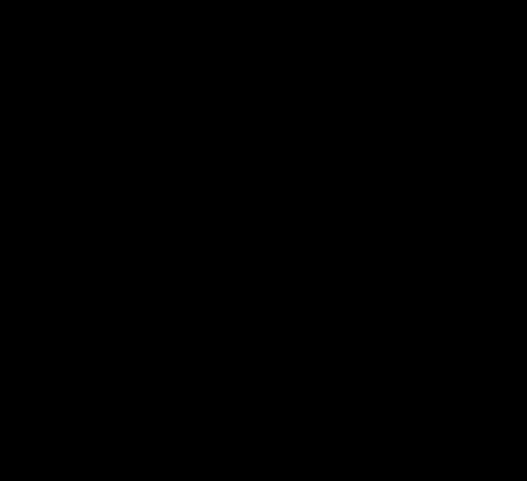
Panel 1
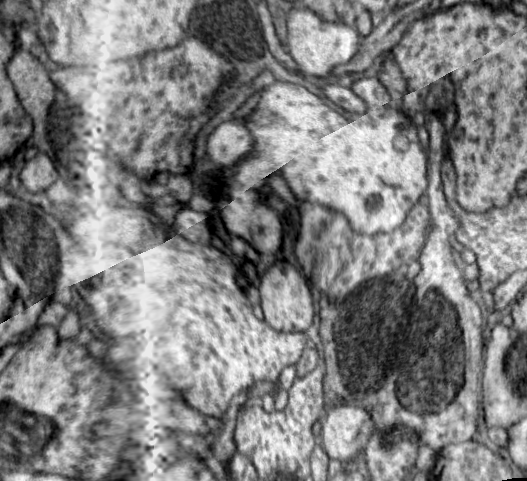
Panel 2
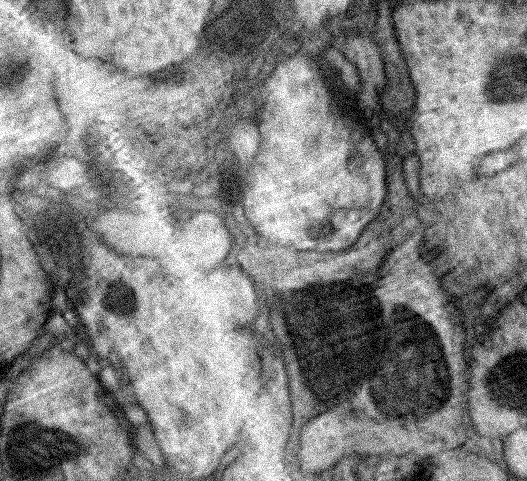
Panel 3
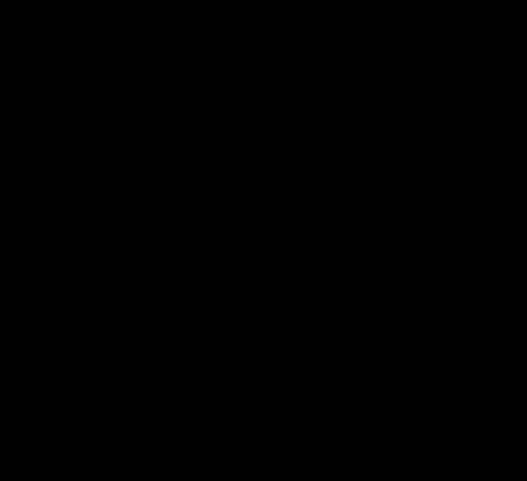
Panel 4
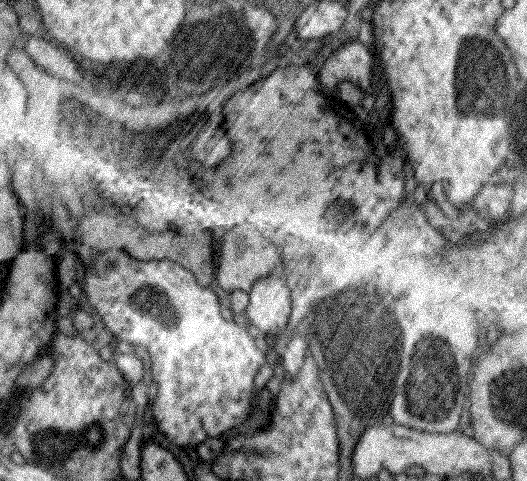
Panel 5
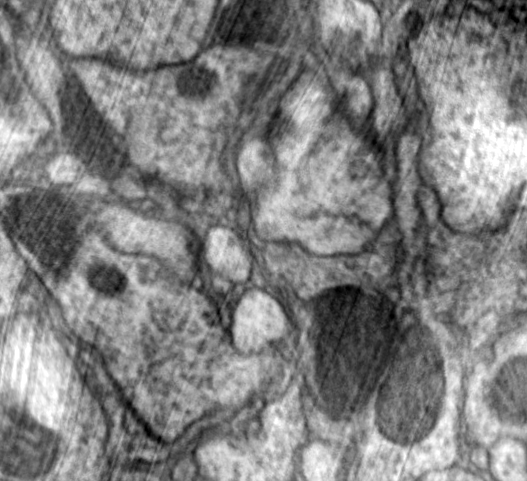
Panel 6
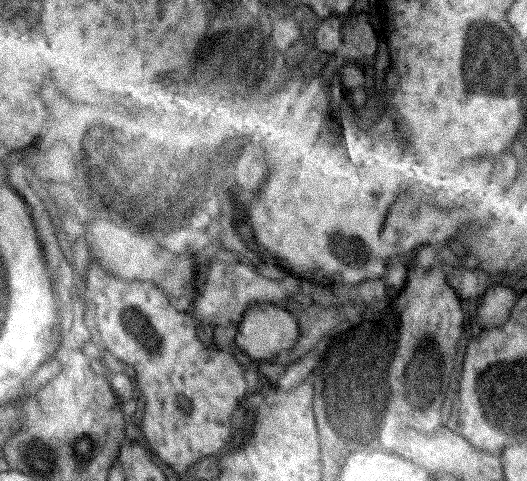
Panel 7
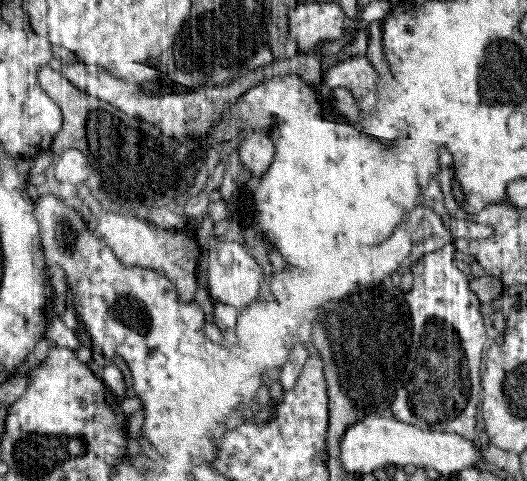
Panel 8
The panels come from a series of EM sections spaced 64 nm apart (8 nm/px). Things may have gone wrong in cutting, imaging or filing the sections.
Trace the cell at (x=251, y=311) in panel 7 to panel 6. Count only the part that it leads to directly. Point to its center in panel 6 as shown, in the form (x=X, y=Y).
(x=259, y=321)

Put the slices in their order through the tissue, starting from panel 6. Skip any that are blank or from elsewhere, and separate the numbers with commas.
6, 2, 3, 8, 5, 7

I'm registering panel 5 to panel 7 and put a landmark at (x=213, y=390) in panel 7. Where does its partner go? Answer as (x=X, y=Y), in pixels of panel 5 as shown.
(x=230, y=365)

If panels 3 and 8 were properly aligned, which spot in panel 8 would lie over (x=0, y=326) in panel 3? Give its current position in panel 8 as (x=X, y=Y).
(x=0, y=332)

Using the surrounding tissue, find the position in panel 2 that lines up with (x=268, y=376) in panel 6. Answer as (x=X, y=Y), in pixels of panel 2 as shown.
(x=295, y=360)

